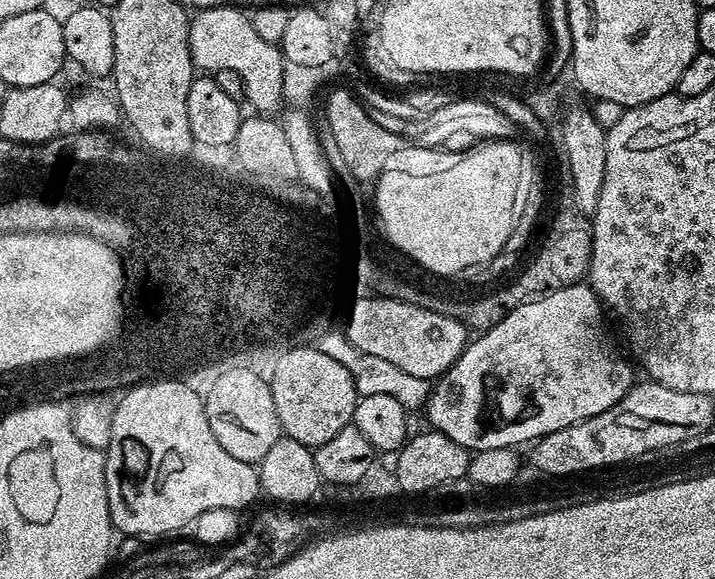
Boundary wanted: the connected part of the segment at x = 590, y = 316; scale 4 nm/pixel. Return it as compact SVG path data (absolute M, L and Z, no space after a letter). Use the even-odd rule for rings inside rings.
M584 282L511 308L492 329L477 335L452 367L435 381L426 403L428 420L432 423L429 425L458 442L458 446L481 452L515 449L516 444L528 446L566 426L594 418L602 410L610 410L632 389L634 377L633 365L616 353L611 338L604 333L604 316L600 297Z

